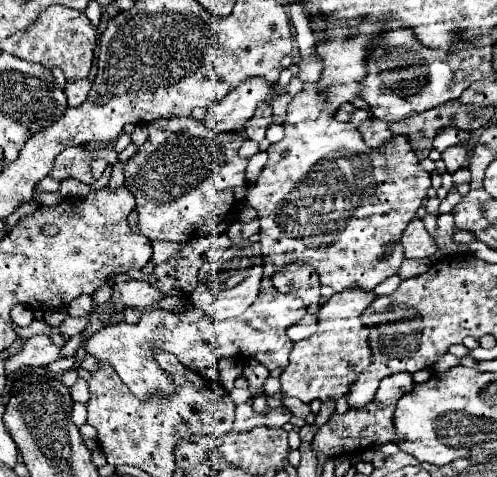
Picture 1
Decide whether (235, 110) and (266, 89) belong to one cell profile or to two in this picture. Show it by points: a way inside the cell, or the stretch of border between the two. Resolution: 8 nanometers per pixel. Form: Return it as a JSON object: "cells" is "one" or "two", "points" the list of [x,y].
{"cells":"one","points":[[249,100]]}

